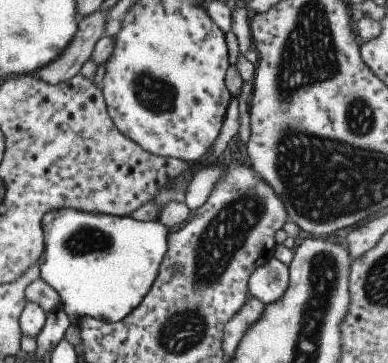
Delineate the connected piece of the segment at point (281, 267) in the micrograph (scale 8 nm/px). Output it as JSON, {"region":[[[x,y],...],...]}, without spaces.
{"region":[[[276,257],[260,263],[248,280],[251,296],[258,298],[265,306],[278,302],[289,286],[289,266]]]}

